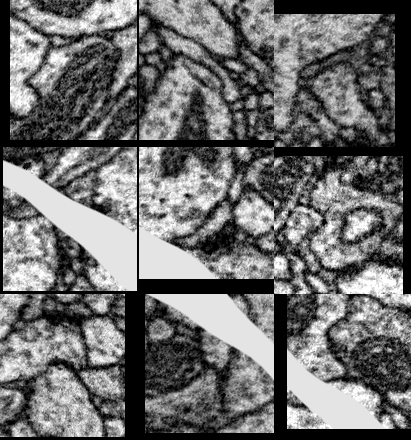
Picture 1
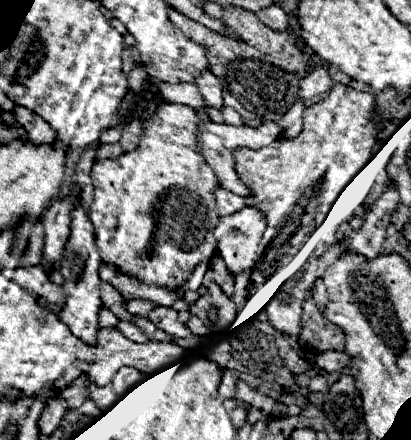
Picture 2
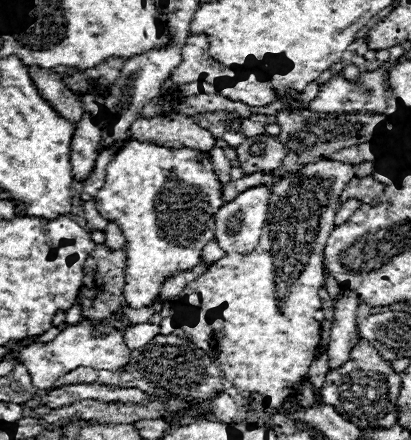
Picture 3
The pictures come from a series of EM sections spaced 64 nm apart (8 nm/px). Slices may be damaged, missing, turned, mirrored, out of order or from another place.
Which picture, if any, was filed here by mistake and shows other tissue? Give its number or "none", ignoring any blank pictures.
none

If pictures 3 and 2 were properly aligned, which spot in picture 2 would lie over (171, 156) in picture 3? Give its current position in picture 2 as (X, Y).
(146, 261)

